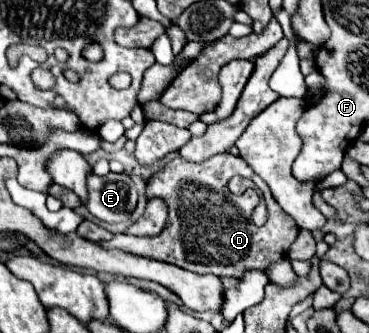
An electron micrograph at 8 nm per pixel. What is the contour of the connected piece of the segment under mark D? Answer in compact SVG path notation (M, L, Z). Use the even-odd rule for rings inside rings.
M229 153L213 155L203 163L191 163L175 157L161 171L149 177L145 195L147 199L157 197L167 203L169 215L163 231L155 237L115 235L111 241L99 243L101 247L173 263L193 273L213 273L237 279L245 269L265 271L273 261L287 257L291 243L299 235L295 221L271 199L271 191L267 191L263 179L259 179L259 175L255 175L255 171L241 157ZM233 175L249 177L261 189L269 211L269 219L263 227L257 227L251 221L251 199L237 197L227 189L227 181Z

